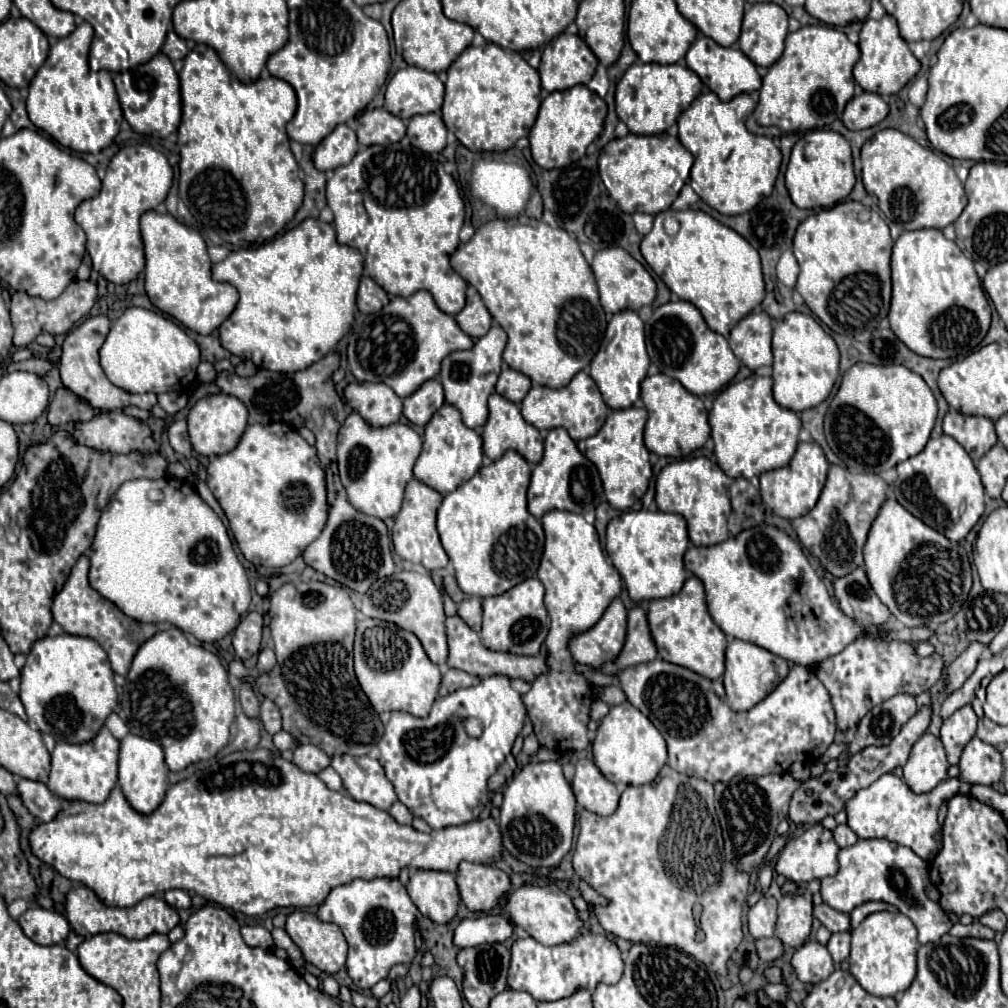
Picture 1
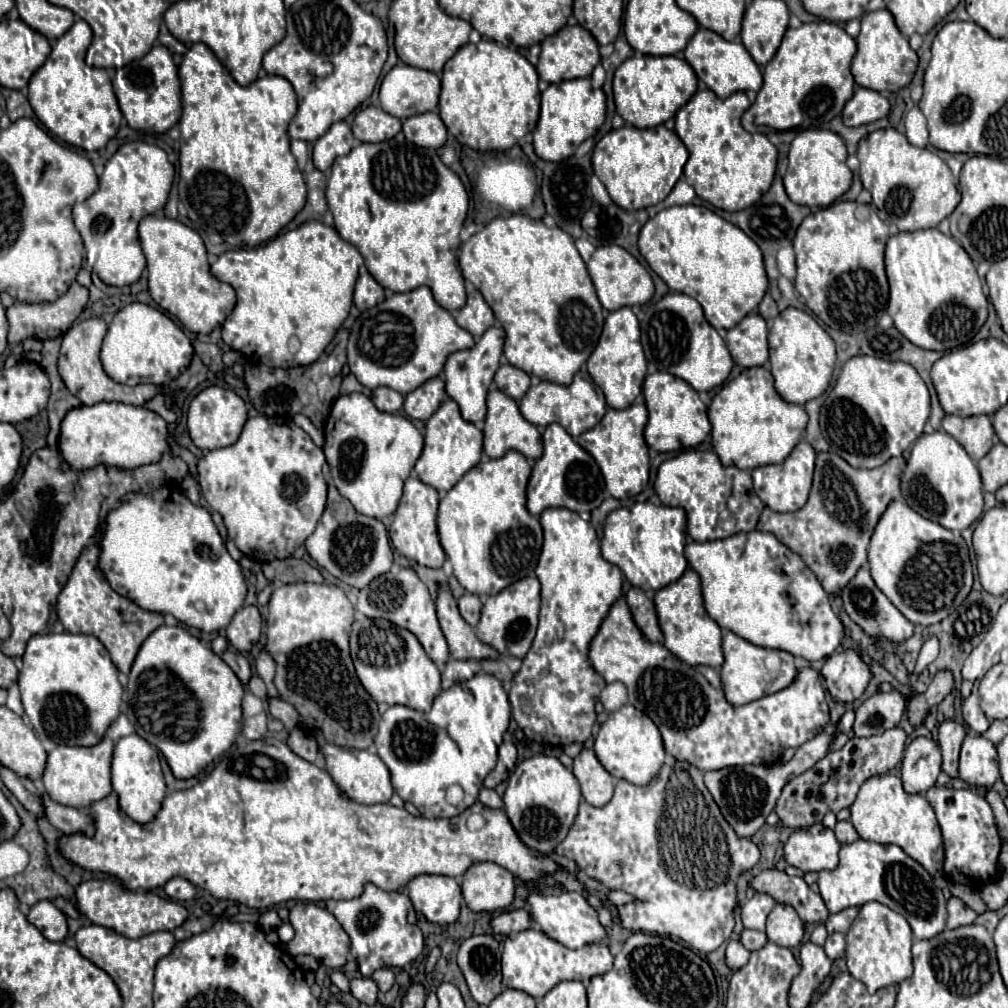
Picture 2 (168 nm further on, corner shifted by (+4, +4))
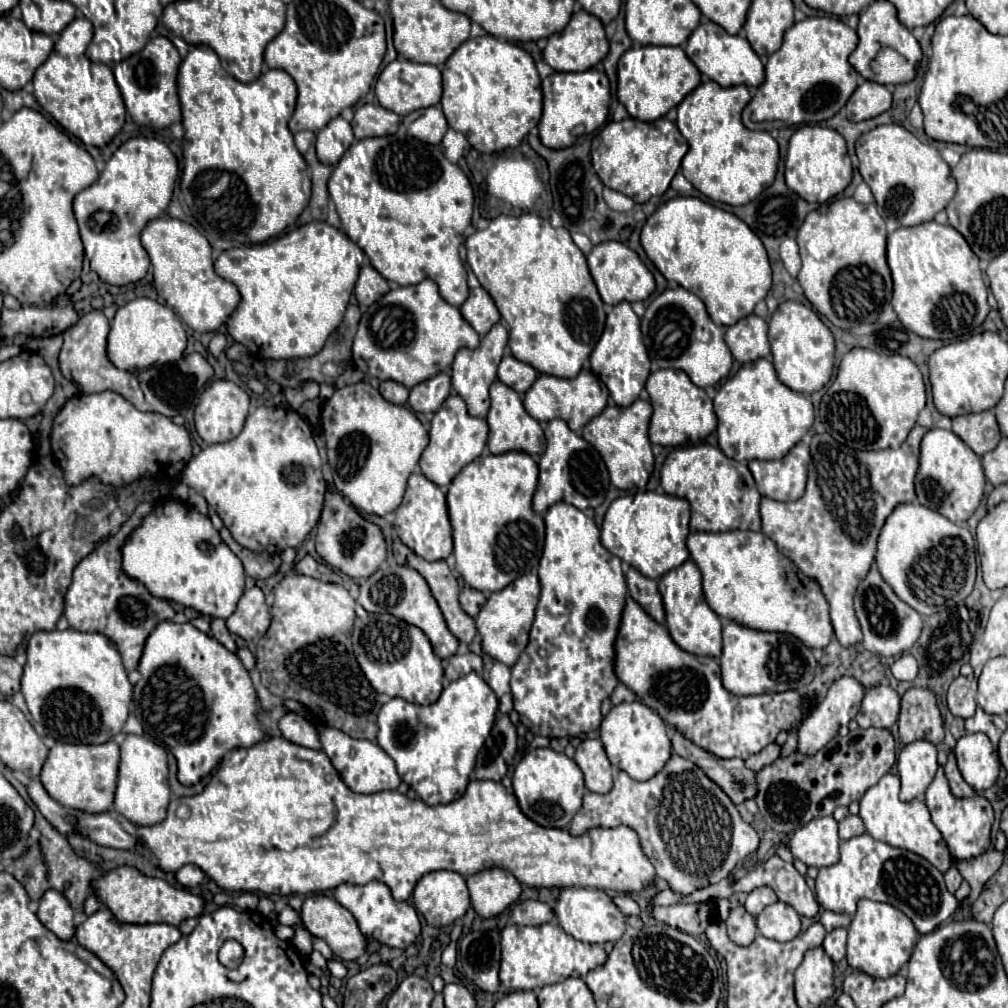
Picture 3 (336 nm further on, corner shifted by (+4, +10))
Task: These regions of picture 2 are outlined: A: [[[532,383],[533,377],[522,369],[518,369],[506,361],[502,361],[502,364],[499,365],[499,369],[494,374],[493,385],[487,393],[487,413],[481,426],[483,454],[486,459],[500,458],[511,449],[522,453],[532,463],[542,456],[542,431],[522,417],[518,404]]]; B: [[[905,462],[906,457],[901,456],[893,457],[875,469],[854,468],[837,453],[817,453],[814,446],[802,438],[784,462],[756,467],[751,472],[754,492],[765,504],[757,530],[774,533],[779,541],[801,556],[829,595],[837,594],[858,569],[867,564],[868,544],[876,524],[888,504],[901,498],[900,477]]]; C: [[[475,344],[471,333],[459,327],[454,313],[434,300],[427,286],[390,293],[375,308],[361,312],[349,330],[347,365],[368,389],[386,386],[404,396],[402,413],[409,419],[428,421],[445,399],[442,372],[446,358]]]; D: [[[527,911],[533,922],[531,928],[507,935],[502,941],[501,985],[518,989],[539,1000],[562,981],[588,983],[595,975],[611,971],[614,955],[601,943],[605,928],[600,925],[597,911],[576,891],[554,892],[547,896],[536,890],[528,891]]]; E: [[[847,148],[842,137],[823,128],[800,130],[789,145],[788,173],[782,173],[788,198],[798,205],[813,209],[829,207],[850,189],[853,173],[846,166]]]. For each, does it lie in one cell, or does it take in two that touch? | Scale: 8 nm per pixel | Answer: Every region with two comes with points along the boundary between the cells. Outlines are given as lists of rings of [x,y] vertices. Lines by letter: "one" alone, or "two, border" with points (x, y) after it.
A: two, border (493, 385), (505, 393), (517, 401)
B: two, border (817, 453), (806, 502), (796, 510), (786, 512), (778, 512), (765, 506)
C: two, border (441, 375), (430, 377), (404, 396)
D: two, border (534, 926), (547, 936), (570, 948), (579, 948), (589, 942), (600, 942)
E: one

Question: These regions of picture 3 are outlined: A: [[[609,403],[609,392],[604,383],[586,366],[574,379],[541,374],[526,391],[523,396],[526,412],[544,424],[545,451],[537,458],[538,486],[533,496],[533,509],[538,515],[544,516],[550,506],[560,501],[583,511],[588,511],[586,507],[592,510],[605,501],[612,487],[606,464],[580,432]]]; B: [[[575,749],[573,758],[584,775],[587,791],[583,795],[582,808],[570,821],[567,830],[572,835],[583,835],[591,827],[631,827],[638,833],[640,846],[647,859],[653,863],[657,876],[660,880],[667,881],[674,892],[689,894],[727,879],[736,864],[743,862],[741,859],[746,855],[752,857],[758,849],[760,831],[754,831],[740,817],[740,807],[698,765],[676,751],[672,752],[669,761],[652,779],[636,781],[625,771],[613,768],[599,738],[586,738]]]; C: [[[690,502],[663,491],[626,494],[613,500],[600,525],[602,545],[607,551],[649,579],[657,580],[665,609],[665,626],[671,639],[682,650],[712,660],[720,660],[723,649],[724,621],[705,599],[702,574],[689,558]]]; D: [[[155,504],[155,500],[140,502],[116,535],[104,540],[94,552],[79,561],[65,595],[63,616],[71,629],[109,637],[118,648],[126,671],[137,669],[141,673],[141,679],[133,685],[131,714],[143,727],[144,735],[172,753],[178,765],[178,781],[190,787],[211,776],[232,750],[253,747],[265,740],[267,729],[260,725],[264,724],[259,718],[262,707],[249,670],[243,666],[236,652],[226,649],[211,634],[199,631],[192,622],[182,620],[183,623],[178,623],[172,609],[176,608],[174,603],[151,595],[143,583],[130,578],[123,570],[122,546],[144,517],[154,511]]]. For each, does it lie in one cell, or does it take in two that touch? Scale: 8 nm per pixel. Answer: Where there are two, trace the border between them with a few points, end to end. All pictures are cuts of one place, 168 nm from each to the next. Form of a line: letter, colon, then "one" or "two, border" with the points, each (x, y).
A: two, border (543, 423), (552, 418), (559, 417), (572, 430), (579, 433)
B: two, border (613, 768), (612, 786), (609, 791), (604, 793), (587, 791)
C: two, border (689, 558), (668, 570), (657, 580)
D: two, border (175, 620), (162, 620), (149, 633), (143, 644), (137, 668)

